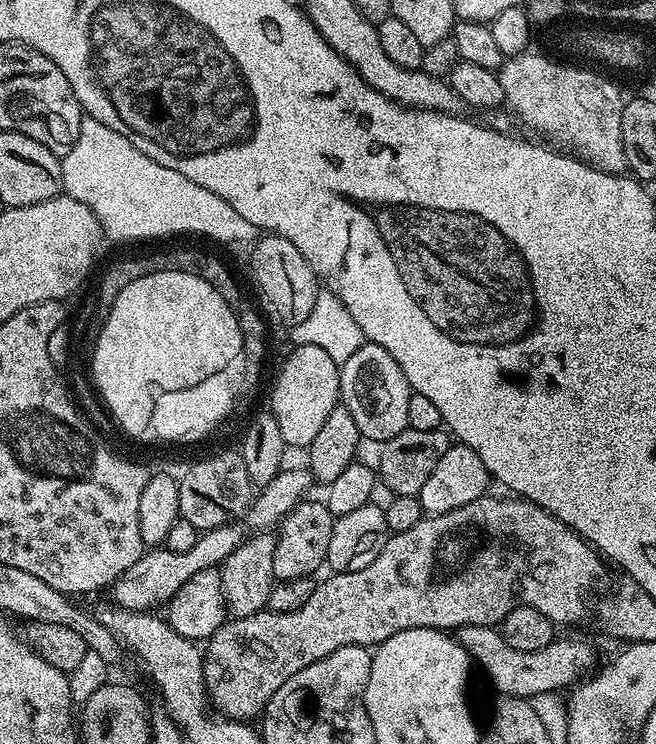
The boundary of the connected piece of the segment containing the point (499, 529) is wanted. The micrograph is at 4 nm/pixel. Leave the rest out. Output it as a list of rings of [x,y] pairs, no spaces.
[[[486,494],[458,510],[450,510],[441,516],[425,515],[424,519],[418,522],[418,526],[414,526],[411,530],[391,533],[382,554],[378,554],[378,558],[374,558],[374,562],[370,562],[370,566],[362,566],[362,570],[354,570],[353,572],[337,572],[329,575],[329,580],[323,581],[321,579],[316,585],[314,594],[310,594],[310,598],[306,598],[306,602],[298,610],[290,610],[289,612],[263,610],[250,617],[229,619],[206,644],[207,659],[204,662],[204,678],[209,701],[215,705],[221,716],[228,717],[229,720],[255,721],[255,716],[257,719],[268,707],[270,698],[274,698],[276,691],[286,682],[290,682],[290,678],[294,678],[294,674],[298,674],[298,670],[306,670],[306,666],[326,658],[326,654],[334,654],[334,650],[342,650],[342,646],[357,644],[363,648],[371,649],[375,645],[386,642],[386,638],[411,628],[439,628],[441,630],[487,628],[499,625],[506,618],[506,614],[510,614],[510,610],[515,608],[538,610],[538,614],[546,614],[546,618],[554,626],[582,623],[588,616],[588,603],[592,600],[592,591],[599,586],[600,579],[604,576],[605,561],[600,553],[584,537],[579,536],[573,528],[567,528],[546,509],[539,508],[533,500],[523,498],[503,500],[500,496],[492,495]]]

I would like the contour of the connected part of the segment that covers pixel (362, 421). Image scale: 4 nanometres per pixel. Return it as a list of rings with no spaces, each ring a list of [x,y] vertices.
[[[365,343],[340,365],[340,398],[342,407],[350,410],[361,437],[365,441],[383,442],[402,434],[408,427],[406,410],[410,407],[413,390],[406,374],[382,346]]]

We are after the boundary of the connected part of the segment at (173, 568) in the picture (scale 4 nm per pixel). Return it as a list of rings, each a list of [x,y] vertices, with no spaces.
[[[233,522],[201,531],[194,546],[190,546],[190,550],[185,552],[175,552],[167,546],[156,546],[145,551],[144,555],[138,558],[138,562],[134,562],[134,566],[130,566],[130,570],[122,573],[119,580],[112,585],[111,599],[119,607],[136,612],[156,610],[159,604],[160,607],[167,605],[168,601],[174,598],[174,594],[178,594],[182,582],[190,582],[194,574],[207,568],[219,569],[224,559],[234,554],[234,550],[246,539],[246,532],[243,532],[240,526],[239,523]]]

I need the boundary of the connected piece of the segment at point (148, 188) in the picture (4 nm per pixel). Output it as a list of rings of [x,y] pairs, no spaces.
[[[81,119],[78,142],[62,157],[63,191],[78,202],[90,206],[100,220],[103,235],[112,240],[148,240],[151,236],[172,236],[175,232],[197,232],[200,236],[209,236],[212,240],[221,240],[224,244],[236,244],[239,240],[255,241],[258,230],[230,202],[218,198],[210,190],[190,182],[178,170],[170,170],[154,162],[142,150],[138,150],[122,134],[110,130],[104,120]]]

